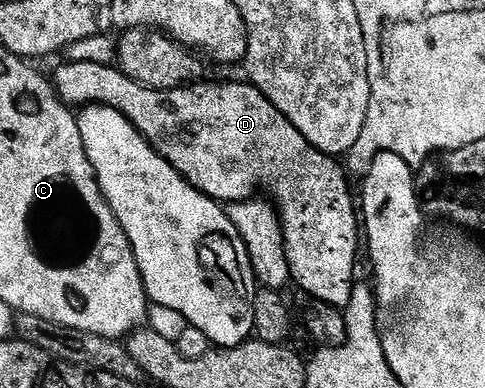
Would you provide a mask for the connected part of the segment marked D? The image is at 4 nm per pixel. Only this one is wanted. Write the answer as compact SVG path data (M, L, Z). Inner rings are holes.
M70 62L51 74L53 87L62 102L70 108L87 106L106 106L115 108L137 131L145 137L167 159L185 181L191 183L199 192L216 202L244 202L245 199L260 195L266 190L277 217L281 219L281 231L285 237L285 255L289 261L292 281L302 286L310 299L326 302L332 306L348 307L353 298L353 273L357 270L357 234L359 238L359 206L355 194L349 191L350 179L347 170L336 157L319 152L259 92L259 88L248 81L209 82L198 80L174 90L152 90L127 76L116 65L107 62Z

